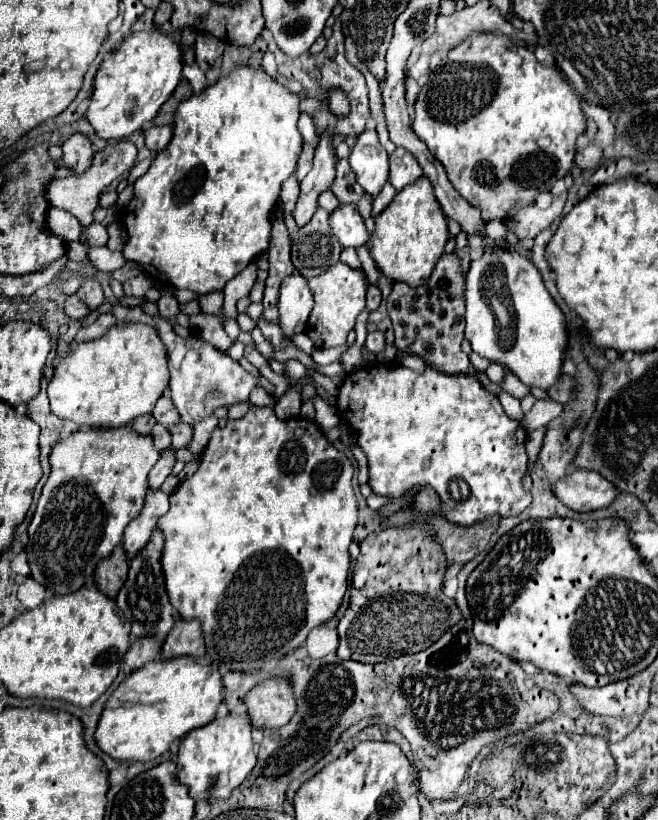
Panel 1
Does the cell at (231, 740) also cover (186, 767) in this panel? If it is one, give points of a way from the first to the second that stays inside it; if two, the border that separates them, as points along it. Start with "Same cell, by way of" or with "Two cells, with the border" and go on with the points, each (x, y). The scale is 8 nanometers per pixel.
Same cell, by way of (208, 755)

